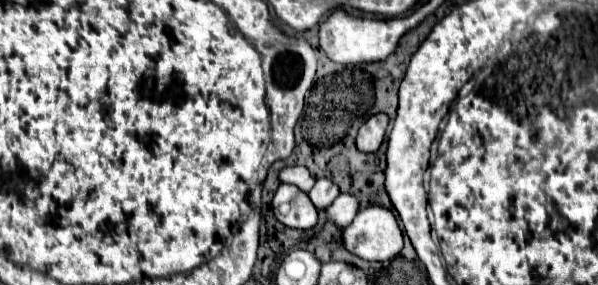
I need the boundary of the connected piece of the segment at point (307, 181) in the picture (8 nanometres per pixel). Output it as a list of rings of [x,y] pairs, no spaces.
[[[304,166],[282,168],[278,178],[280,178],[280,182],[284,182],[284,184],[294,184],[294,186],[298,186],[302,192],[308,192],[308,190],[314,186],[314,182],[316,182]]]

